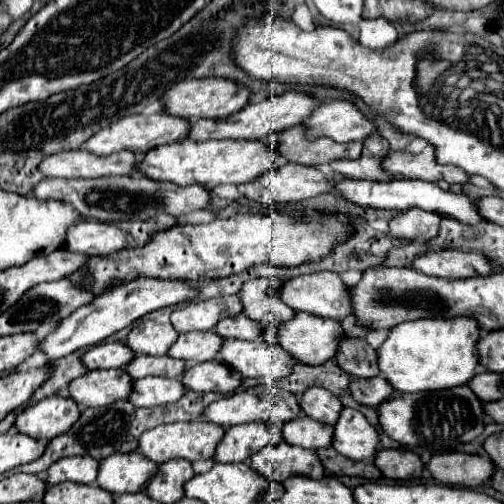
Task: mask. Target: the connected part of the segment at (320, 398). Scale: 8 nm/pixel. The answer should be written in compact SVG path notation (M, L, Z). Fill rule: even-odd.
M322 387L306 389L300 401L300 407L308 417L326 425L334 425L342 411L342 403L330 391L324 391Z

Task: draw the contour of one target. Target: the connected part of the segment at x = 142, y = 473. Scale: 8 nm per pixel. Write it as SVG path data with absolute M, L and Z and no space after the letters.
M114 453L100 461L96 483L112 495L144 491L158 465L140 453Z

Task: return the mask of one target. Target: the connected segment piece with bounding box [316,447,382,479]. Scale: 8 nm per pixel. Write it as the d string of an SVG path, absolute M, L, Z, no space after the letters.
M332 447L318 449L316 453L318 453L318 459L322 461L324 469L330 475L356 475L356 477L366 477L366 479L380 479L382 477L378 467L374 467L372 463L346 459L340 453L336 453Z

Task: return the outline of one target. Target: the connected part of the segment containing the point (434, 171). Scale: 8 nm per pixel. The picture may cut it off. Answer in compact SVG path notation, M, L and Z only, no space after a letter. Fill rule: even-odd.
M428 145L422 153L406 153L406 151L390 151L384 161L382 169L392 173L394 177L404 179L422 179L422 181L448 181L448 183L466 183L470 175L454 165L440 165L436 163L434 149Z

